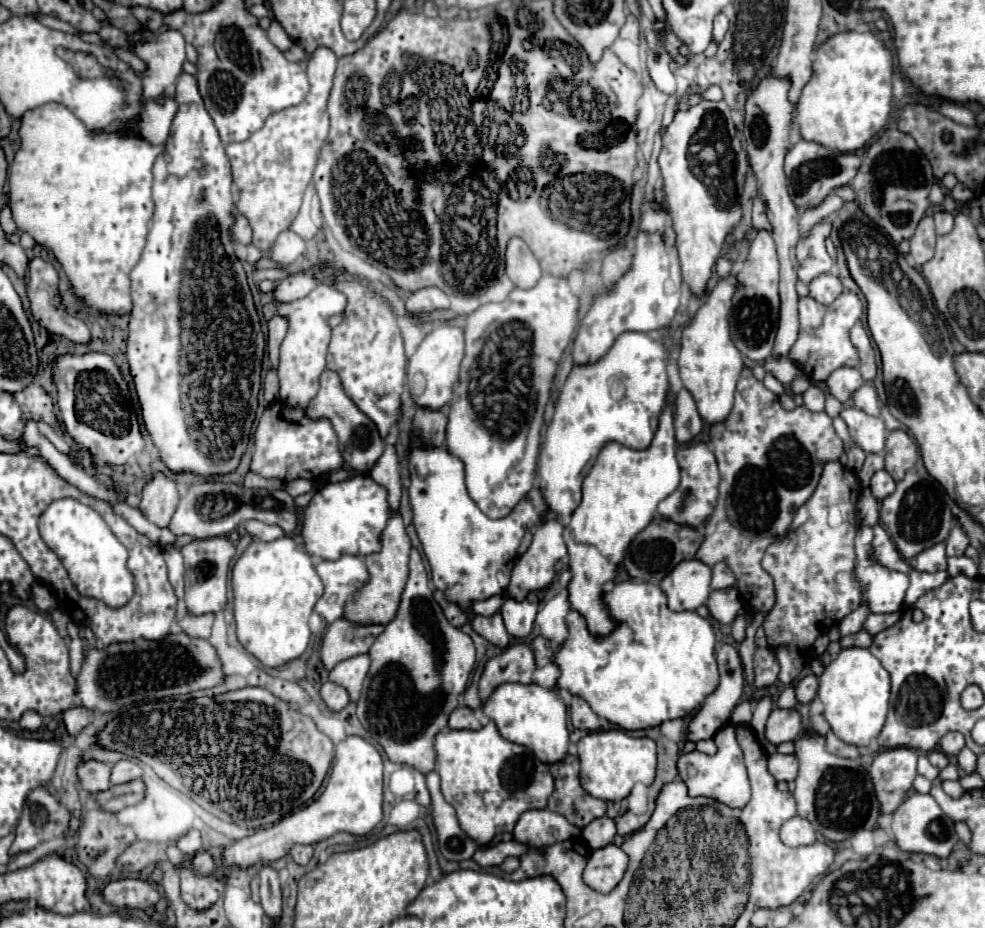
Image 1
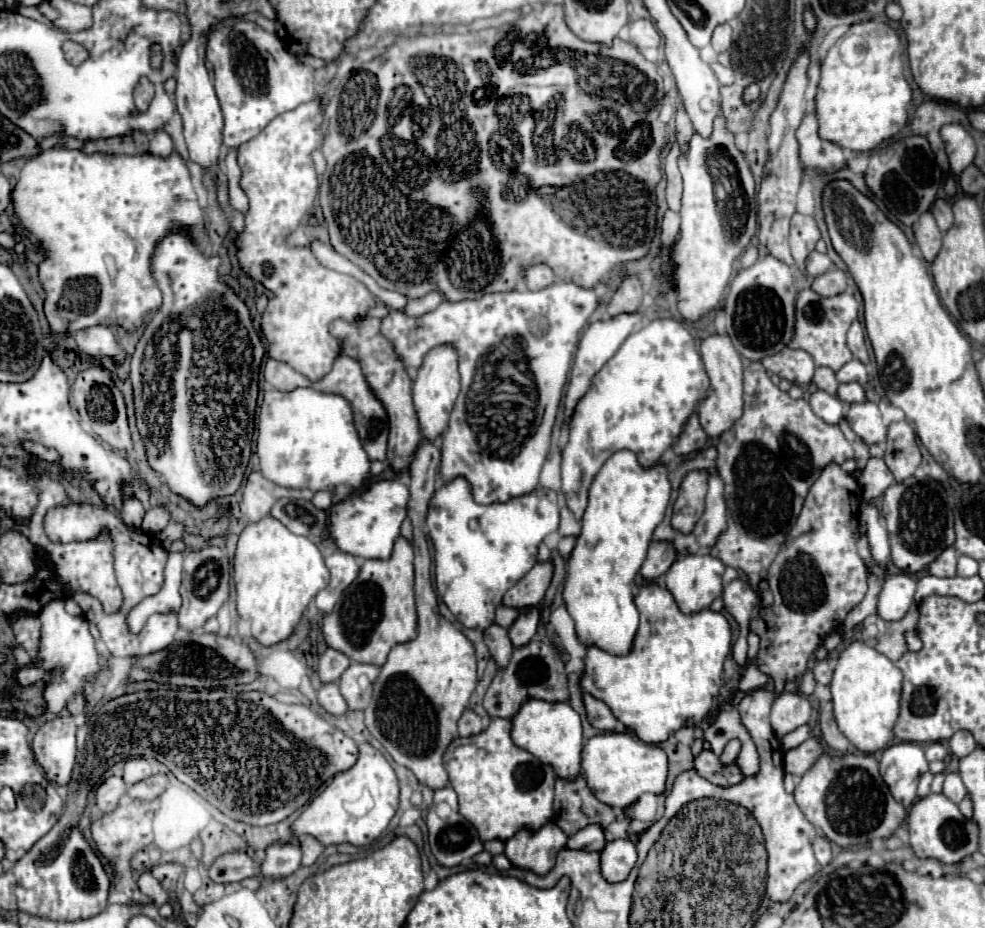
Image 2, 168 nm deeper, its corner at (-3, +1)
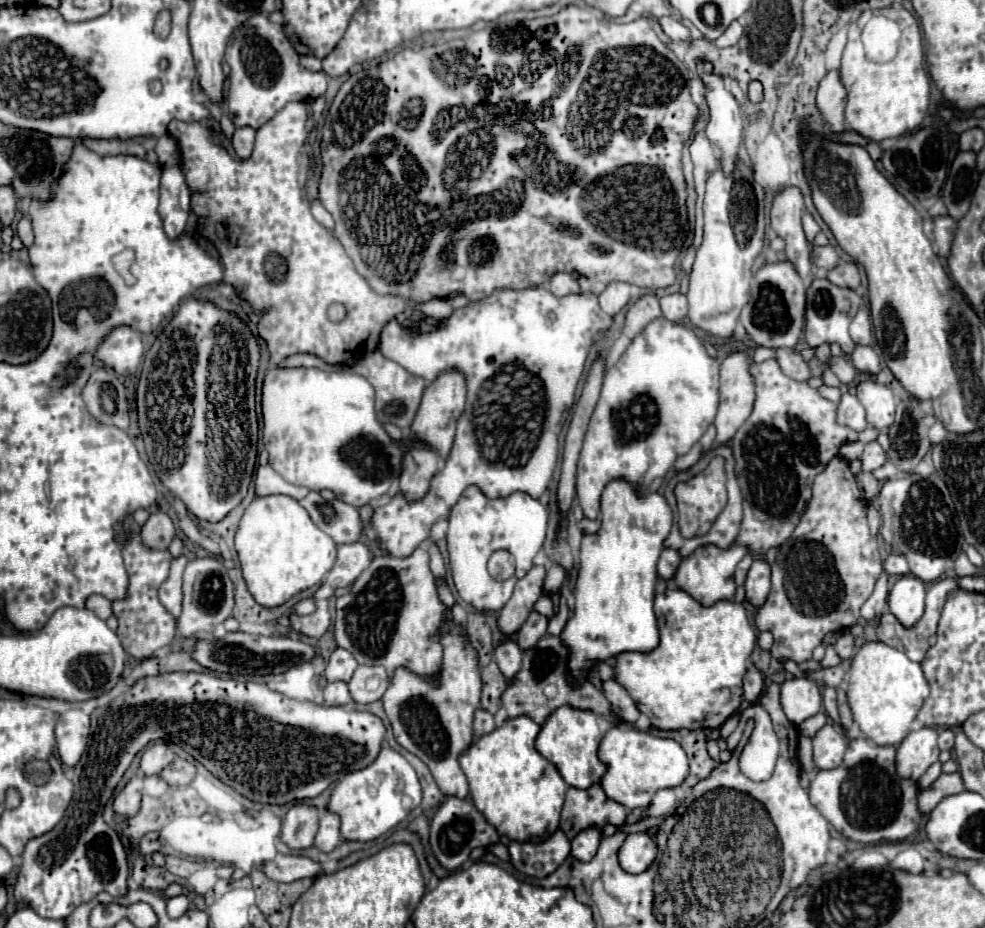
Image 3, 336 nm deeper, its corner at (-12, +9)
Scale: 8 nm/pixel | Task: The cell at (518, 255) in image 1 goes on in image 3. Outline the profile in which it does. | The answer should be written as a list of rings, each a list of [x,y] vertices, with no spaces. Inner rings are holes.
[[[554,274],[550,278],[550,284],[548,284],[548,290],[554,294],[554,296],[570,296],[570,294],[580,294],[580,286],[576,282],[576,278],[572,278],[570,274]]]

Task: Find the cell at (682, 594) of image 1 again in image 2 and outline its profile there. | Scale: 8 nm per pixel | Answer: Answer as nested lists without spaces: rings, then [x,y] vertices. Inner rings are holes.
[[[685,554],[675,560],[675,564],[665,574],[667,590],[675,596],[679,610],[683,614],[693,614],[703,608],[709,608],[709,604],[721,596],[721,576],[723,576],[725,564],[709,554]]]

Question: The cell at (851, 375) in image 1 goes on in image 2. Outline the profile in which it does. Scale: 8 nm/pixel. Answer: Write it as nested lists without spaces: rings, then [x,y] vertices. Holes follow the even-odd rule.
[[[851,360],[847,362],[839,372],[837,372],[837,380],[841,384],[847,382],[859,382],[859,384],[867,384],[867,370],[859,360]]]

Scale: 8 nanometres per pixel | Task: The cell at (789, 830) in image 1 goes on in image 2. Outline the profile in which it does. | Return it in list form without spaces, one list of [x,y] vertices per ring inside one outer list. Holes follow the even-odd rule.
[[[823,834],[815,836],[815,840],[813,840],[813,850],[815,850],[817,860],[819,860],[823,866],[827,866],[827,864],[831,862],[831,858],[833,858],[833,854],[831,854],[831,842],[829,842]]]

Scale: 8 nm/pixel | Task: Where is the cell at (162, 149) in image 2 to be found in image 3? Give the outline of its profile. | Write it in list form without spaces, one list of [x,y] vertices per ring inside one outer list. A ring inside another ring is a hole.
[[[168,134],[162,136],[156,144],[156,154],[162,166],[178,166],[180,162],[180,154],[178,154],[178,144],[174,138],[170,138]]]

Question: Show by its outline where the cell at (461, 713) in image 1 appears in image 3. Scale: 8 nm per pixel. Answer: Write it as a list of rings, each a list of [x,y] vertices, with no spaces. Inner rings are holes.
[[[476,710],[474,714],[474,736],[480,738],[488,732],[492,732],[496,728],[494,724],[494,716],[490,712],[484,712],[484,710]]]

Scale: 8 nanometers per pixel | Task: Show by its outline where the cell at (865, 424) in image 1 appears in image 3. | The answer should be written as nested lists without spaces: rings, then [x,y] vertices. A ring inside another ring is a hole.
[[[874,380],[858,384],[858,400],[866,410],[866,420],[874,428],[888,428],[894,420],[894,394]]]

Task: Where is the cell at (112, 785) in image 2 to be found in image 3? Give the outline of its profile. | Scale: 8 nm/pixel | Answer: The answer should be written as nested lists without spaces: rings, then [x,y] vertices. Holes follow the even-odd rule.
[[[134,776],[124,790],[120,790],[120,794],[114,798],[114,812],[130,818],[140,810],[140,800],[142,800],[142,778]]]

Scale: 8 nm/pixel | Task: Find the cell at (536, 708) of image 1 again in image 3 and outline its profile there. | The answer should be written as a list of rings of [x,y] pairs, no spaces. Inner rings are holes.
[[[564,706],[558,708],[546,720],[546,724],[538,734],[536,748],[546,760],[552,760],[552,764],[556,764],[556,770],[570,788],[590,788],[592,784],[600,784],[602,776],[608,770],[608,766],[598,758],[600,742],[602,742],[602,728],[598,716],[594,712]]]

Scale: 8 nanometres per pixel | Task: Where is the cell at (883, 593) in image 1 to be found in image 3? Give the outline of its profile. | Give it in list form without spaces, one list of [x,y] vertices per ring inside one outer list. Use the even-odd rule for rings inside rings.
[[[902,576],[888,596],[890,612],[904,624],[906,628],[912,628],[916,620],[924,614],[924,596],[926,586],[916,576]]]

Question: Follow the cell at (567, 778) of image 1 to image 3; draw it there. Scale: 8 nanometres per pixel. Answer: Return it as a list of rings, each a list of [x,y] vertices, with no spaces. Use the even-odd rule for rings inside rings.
[[[594,784],[588,790],[570,788],[562,808],[560,830],[572,840],[578,832],[596,826],[604,828],[606,824],[622,826],[626,820],[626,808],[618,802],[606,798],[600,784]]]

